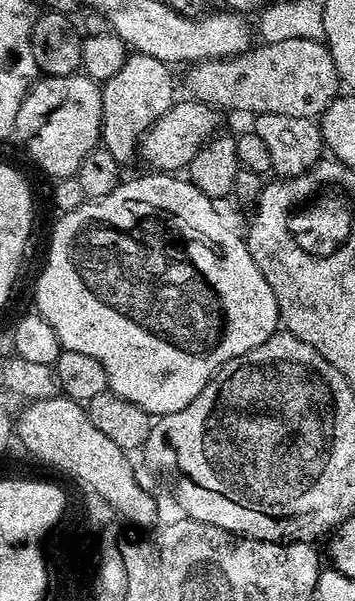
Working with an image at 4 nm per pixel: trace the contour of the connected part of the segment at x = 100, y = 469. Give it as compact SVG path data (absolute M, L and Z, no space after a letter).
M62 394L53 396L46 400L33 400L25 404L27 406L22 412L16 415L16 439L22 447L34 459L39 459L46 467L55 467L58 471L63 471L66 475L71 475L74 479L79 479L86 487L91 487L90 491L95 496L104 497L105 500L114 506L127 524L135 523L139 529L150 527L157 517L159 500L154 500L144 488L138 484L138 479L134 476L134 467L130 464L131 456L122 450L116 441L104 437L96 425L92 425L89 410L76 399L68 399Z

